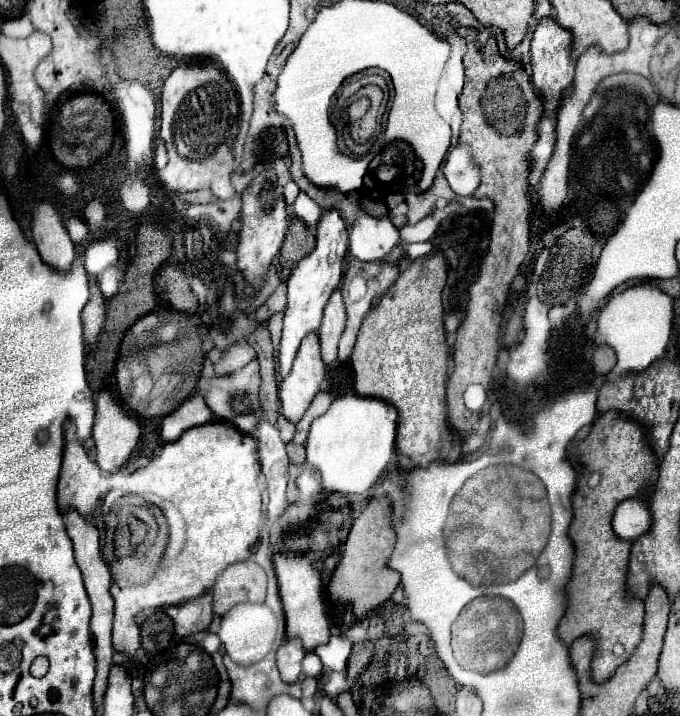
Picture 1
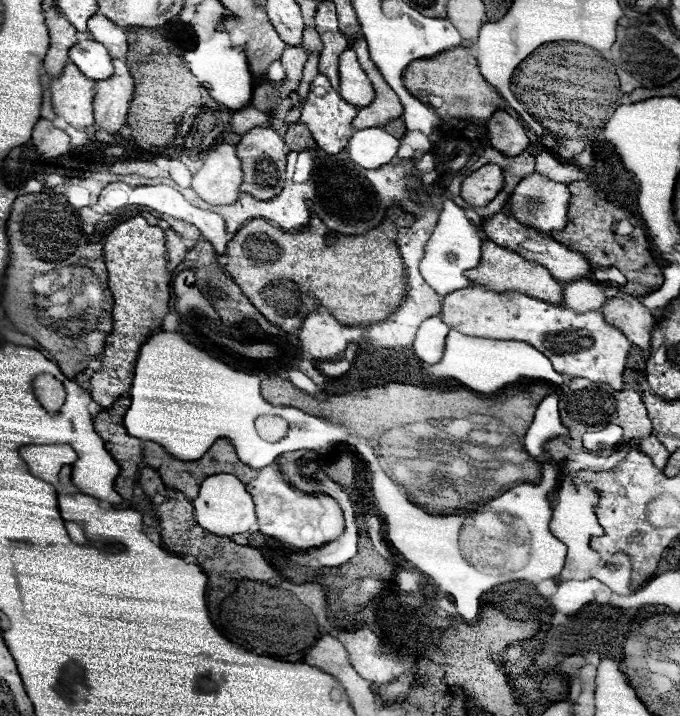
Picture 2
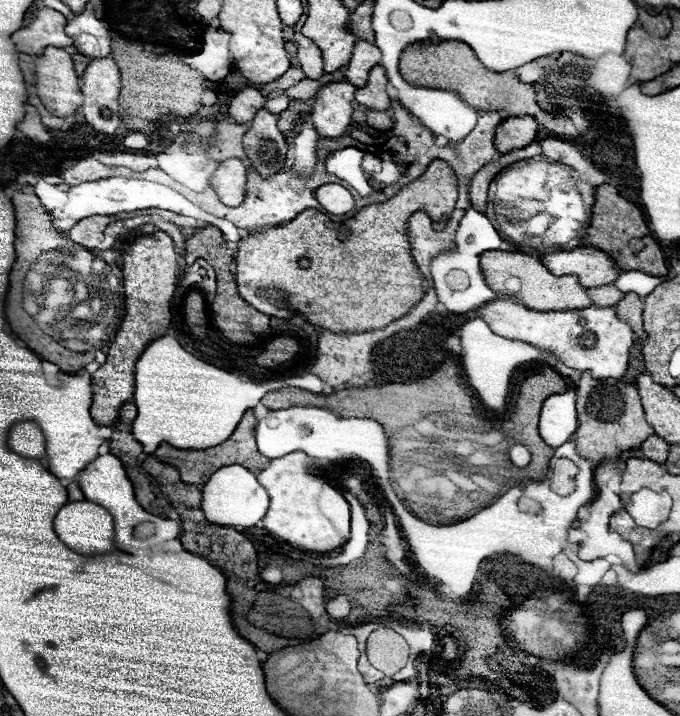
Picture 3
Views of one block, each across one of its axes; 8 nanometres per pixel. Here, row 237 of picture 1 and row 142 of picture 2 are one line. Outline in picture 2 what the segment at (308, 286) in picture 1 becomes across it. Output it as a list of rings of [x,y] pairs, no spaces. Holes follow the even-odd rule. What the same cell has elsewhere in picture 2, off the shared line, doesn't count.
[[[318,74],[316,80],[312,82],[310,94],[308,94],[306,102],[304,102],[300,122],[304,122],[304,124],[310,128],[310,132],[312,132],[312,136],[314,136],[318,148],[322,148],[322,150],[328,152],[328,154],[338,154],[340,150],[346,148],[348,140],[350,140],[352,134],[354,134],[352,118],[356,118],[356,110],[358,110],[358,108],[356,108],[354,104],[348,104],[346,100],[340,98],[340,94],[330,86],[330,82],[328,82],[326,76]]]

